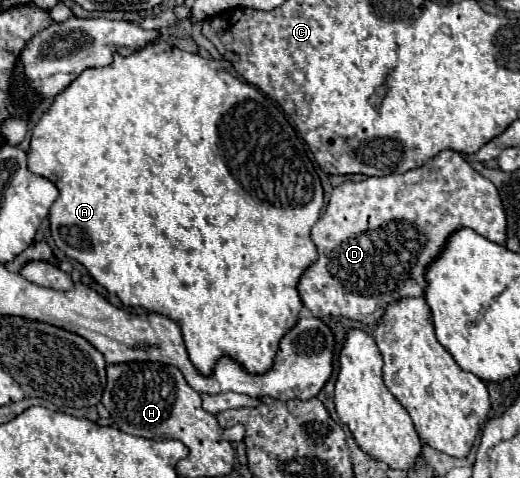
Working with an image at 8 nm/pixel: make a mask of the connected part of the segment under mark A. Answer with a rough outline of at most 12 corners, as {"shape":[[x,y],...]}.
{"shape":[[159,37],[31,131],[51,237],[209,375],[271,369],[323,189]]}

